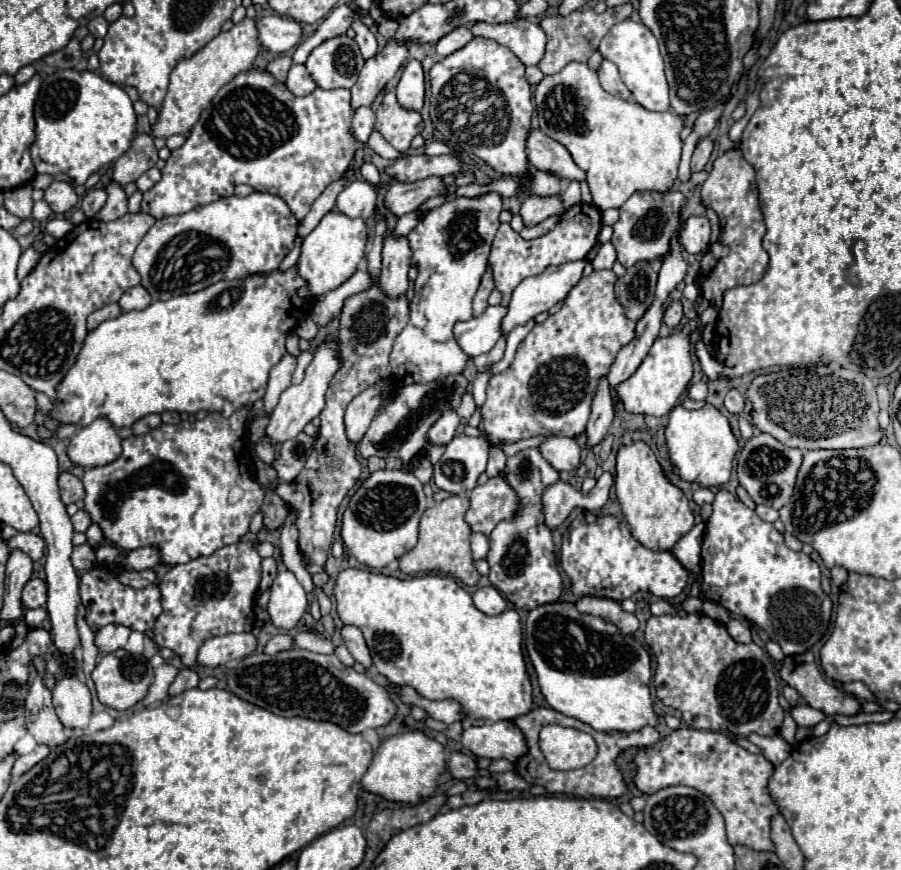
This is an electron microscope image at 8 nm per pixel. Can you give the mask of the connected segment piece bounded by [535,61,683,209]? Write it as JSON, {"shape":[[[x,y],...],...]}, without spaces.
{"shape":[[[569,63],[563,71],[545,77],[535,89],[539,129],[551,139],[567,147],[573,161],[587,173],[587,183],[593,195],[593,205],[599,209],[621,207],[635,191],[669,191],[677,181],[677,169],[683,149],[683,119],[671,111],[655,113],[643,109],[635,101],[625,101],[609,95],[599,85],[597,73],[585,63]]]}

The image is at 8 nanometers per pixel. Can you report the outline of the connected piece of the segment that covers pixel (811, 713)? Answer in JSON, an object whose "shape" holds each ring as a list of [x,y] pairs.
{"shape":[[[797,705],[795,709],[791,709],[791,715],[799,727],[815,727],[819,721],[825,719],[823,713],[819,713],[817,709],[813,709],[809,705]]]}

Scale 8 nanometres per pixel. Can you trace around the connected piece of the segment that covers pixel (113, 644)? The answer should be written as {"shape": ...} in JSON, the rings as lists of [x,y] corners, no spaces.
{"shape":[[[113,623],[113,625],[105,625],[105,627],[101,627],[97,631],[95,643],[99,645],[101,653],[113,653],[113,651],[125,647],[129,635],[131,635],[131,629],[129,627],[119,625],[119,623]]]}

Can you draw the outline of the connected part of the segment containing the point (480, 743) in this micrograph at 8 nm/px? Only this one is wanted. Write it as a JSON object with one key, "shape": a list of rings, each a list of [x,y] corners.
{"shape":[[[515,721],[485,723],[481,727],[465,727],[461,743],[477,757],[507,759],[515,763],[527,753],[527,741]]]}

